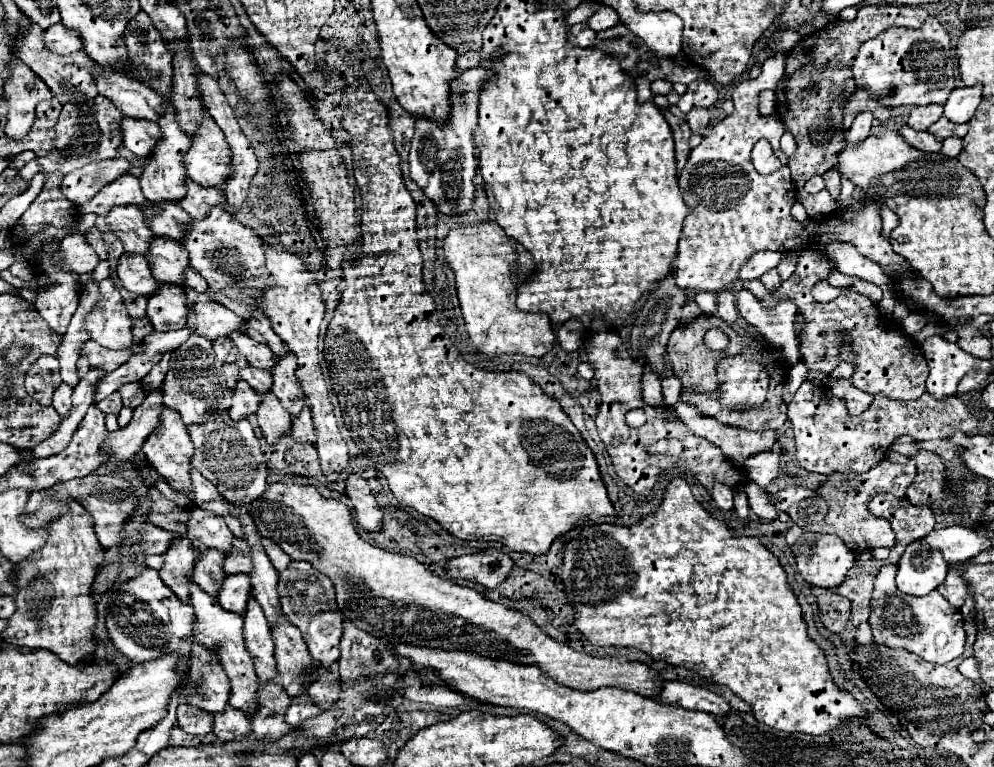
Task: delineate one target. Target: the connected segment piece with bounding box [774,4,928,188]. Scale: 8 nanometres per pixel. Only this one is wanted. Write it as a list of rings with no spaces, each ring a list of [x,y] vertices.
[[[876,4],[876,6],[862,6],[858,10],[856,20],[840,22],[840,26],[824,28],[808,38],[802,38],[786,56],[786,72],[776,92],[776,112],[786,130],[796,140],[796,152],[792,160],[788,160],[788,168],[792,172],[792,180],[796,188],[802,188],[806,180],[816,174],[824,174],[838,164],[838,152],[842,152],[844,128],[842,128],[842,110],[850,96],[856,90],[856,82],[852,76],[852,60],[858,54],[858,48],[886,30],[886,26],[906,26],[906,28],[920,28],[928,12],[920,6],[894,6],[894,4]]]

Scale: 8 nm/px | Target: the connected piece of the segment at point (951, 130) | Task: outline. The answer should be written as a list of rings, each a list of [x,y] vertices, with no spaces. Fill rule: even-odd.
[[[942,116],[938,122],[934,122],[930,128],[928,128],[928,132],[930,134],[934,134],[934,136],[938,136],[938,138],[948,138],[948,136],[958,136],[958,138],[962,138],[962,136],[966,136],[968,134],[968,124],[954,124],[954,122],[950,122],[946,116]]]

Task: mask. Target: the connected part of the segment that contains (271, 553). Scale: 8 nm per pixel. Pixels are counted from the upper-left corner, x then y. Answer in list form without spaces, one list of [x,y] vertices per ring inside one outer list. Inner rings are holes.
[[[264,538],[262,540],[262,544],[264,544],[264,548],[266,548],[266,554],[268,554],[268,558],[270,558],[270,562],[274,564],[274,568],[278,570],[278,572],[284,572],[286,568],[288,568],[288,564],[292,562],[292,558],[276,544],[276,542],[272,542],[270,538]]]

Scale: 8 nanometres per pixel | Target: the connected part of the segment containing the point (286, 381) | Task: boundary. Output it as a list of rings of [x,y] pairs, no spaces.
[[[288,352],[284,358],[276,358],[276,366],[272,370],[274,378],[274,396],[282,402],[286,412],[290,412],[292,418],[296,418],[304,408],[304,390],[296,378],[296,366],[298,360],[292,352]]]

